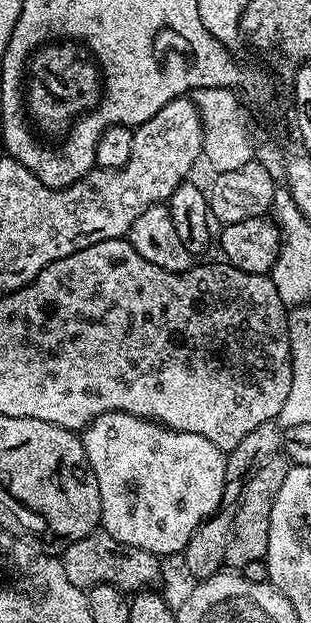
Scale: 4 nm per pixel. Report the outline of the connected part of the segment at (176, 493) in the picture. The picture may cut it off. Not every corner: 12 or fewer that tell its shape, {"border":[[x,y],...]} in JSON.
{"border":[[127,413],[81,434],[101,528],[166,559],[222,505],[227,454]]}

